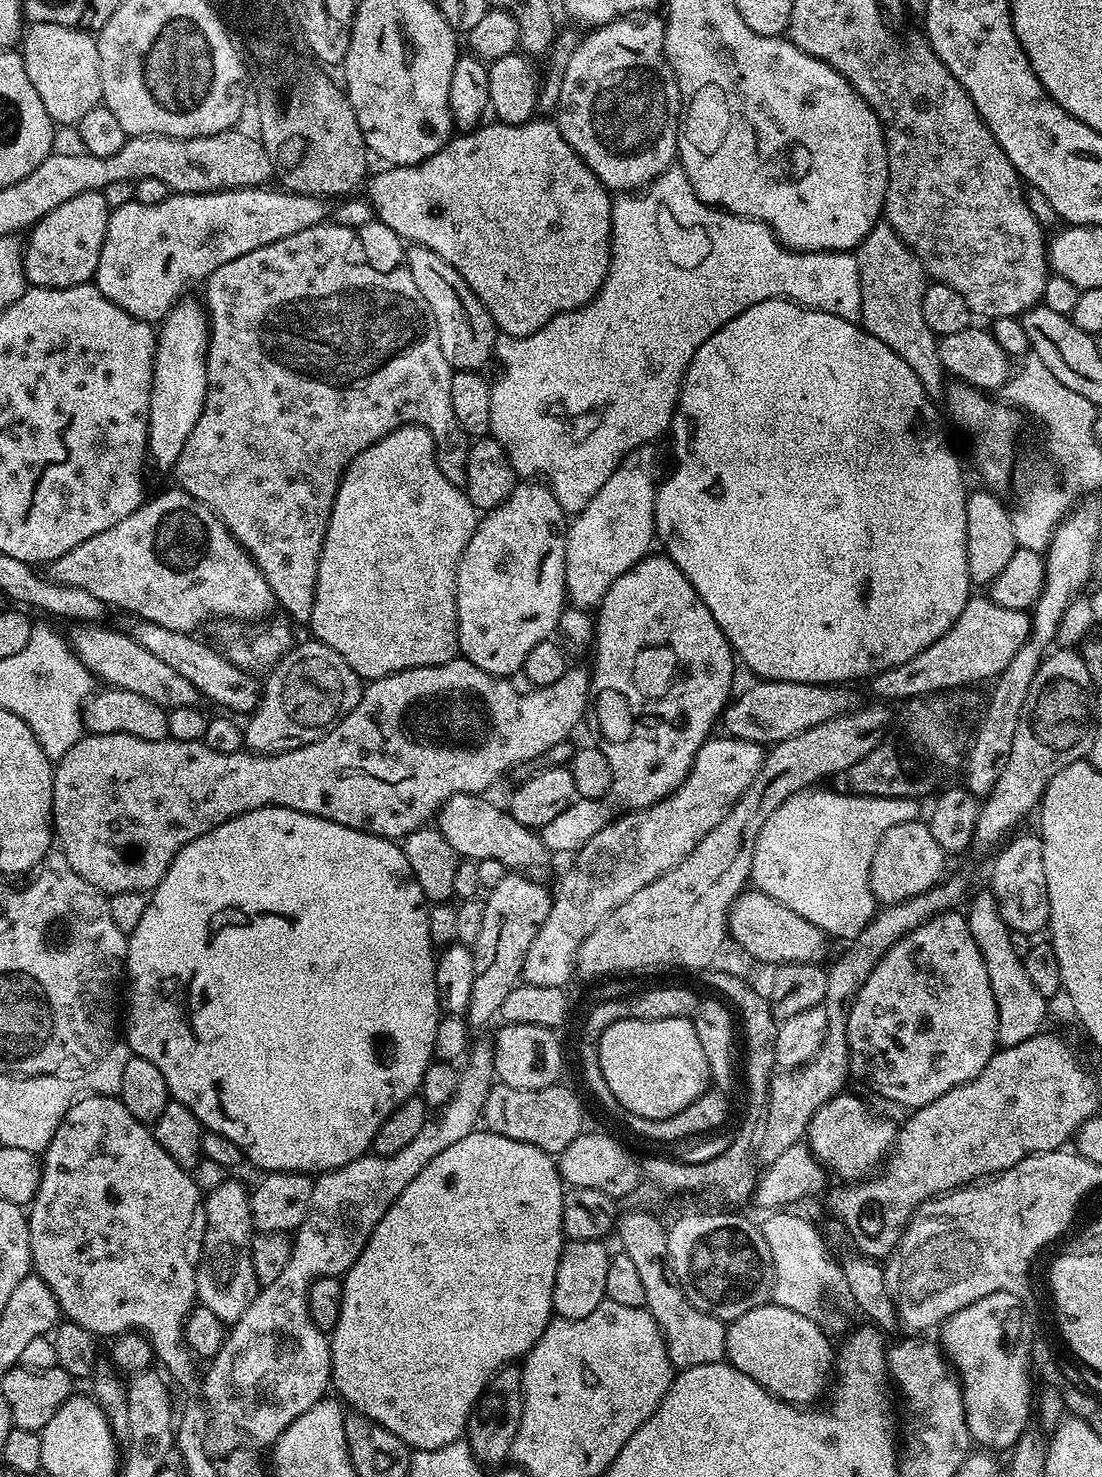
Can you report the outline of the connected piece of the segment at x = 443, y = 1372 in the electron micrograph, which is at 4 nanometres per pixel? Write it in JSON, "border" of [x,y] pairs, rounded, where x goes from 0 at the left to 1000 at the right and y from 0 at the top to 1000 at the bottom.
{"border":[[[433,765],[419,770],[419,773],[412,773],[412,776],[405,776],[397,784],[390,784],[387,787],[387,792],[361,808],[361,811],[347,822],[347,827],[339,830],[328,849],[318,857],[310,865],[310,882],[307,895],[299,903],[299,917],[301,917],[300,939],[309,945],[308,947],[319,956],[327,956],[332,960],[346,964],[354,971],[361,971],[371,981],[378,983],[397,982],[409,978],[422,972],[425,961],[432,948],[439,943],[440,938],[446,935],[446,931],[453,926],[471,921],[479,917],[492,906],[498,894],[502,893],[501,877],[503,876],[503,865],[506,860],[506,852],[510,849],[514,838],[510,833],[510,814],[514,802],[508,798],[505,786],[498,781],[488,776],[481,776],[477,773],[466,773],[466,770],[456,770],[456,768],[448,768],[442,765]]]}

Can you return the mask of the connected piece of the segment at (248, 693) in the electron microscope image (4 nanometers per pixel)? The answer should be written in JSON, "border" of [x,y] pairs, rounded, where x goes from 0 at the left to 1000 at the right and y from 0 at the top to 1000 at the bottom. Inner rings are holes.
{"border":[[[126,418],[119,420],[118,430],[125,437],[136,440],[136,443],[147,445],[165,459],[169,459],[179,467],[182,472],[193,474],[198,477],[199,480],[206,481],[208,483],[221,482],[228,483],[232,481],[232,477],[236,476],[237,464],[234,462],[231,457],[221,455],[216,451],[212,451],[207,448],[206,443],[194,441],[189,437],[184,436],[181,433],[177,433],[177,430],[162,427],[151,427],[151,424],[143,424],[135,420]],[[233,460],[233,463],[232,463]]]}

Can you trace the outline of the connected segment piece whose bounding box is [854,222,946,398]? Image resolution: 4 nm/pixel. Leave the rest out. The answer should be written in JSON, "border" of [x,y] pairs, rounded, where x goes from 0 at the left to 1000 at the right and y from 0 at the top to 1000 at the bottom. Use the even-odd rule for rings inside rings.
{"border":[[[799,150],[786,158],[786,161],[781,164],[779,168],[775,171],[780,183],[780,193],[782,194],[782,210],[780,211],[779,219],[797,232],[804,232],[829,253],[833,253],[833,259],[837,259],[838,263],[847,269],[856,269],[858,265],[858,253],[853,246],[853,234],[851,228],[840,221],[840,215],[837,215],[837,202],[840,194],[840,185],[837,179],[833,177],[831,173],[826,170],[819,164],[819,161],[804,150]]]}

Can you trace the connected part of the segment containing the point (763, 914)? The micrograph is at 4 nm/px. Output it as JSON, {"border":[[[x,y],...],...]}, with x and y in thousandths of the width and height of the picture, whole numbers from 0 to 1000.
{"border":[[[676,603],[669,607],[661,617],[661,631],[684,649],[705,654],[744,653],[751,645],[752,634],[746,629],[739,627],[739,624],[731,624],[728,619],[721,619],[717,613],[710,613],[710,611],[689,603]]]}

